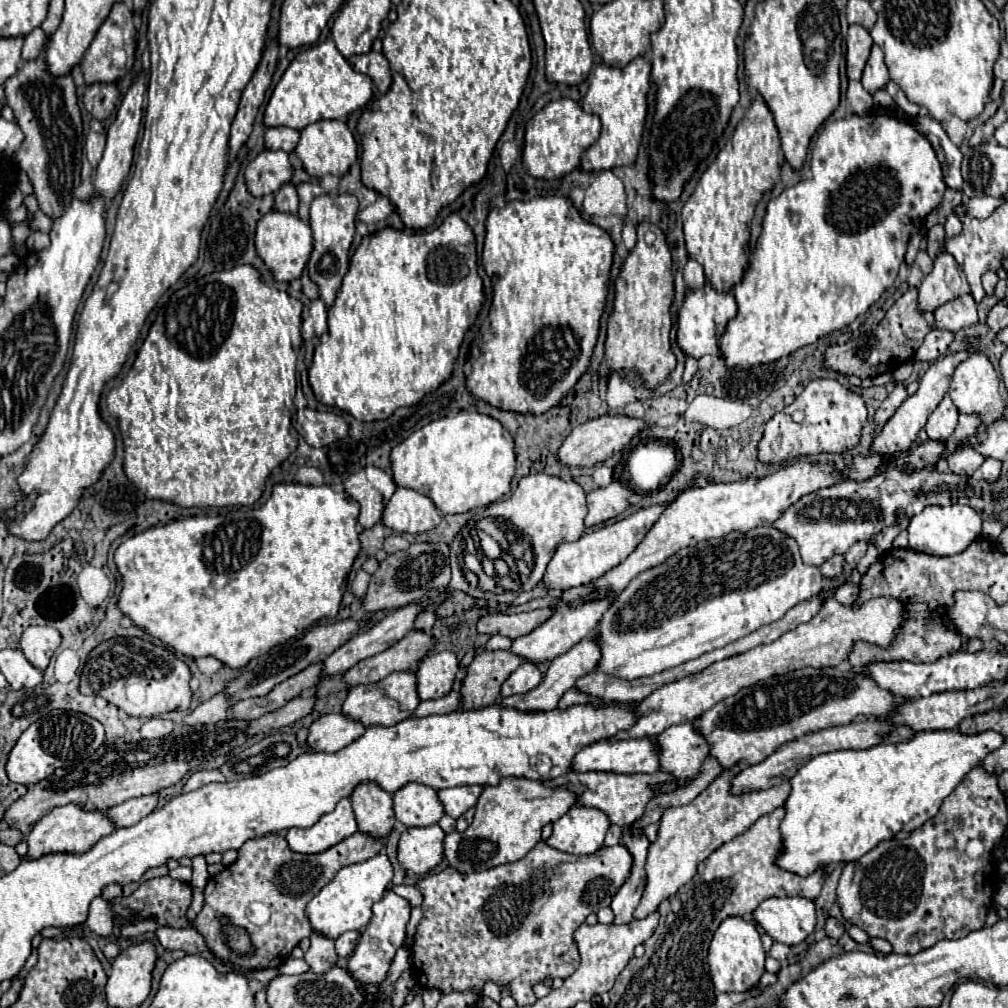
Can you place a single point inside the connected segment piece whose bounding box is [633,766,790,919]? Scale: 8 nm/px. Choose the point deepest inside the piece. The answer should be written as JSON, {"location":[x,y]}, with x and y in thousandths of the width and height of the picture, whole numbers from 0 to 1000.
{"location":[682,828]}

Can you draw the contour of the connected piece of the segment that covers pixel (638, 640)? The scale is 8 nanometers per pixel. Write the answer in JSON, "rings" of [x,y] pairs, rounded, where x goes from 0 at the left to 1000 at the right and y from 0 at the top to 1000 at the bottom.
{"rings":[[[764,520],[692,538],[688,544],[677,544],[659,560],[633,569],[619,587],[611,591],[593,619],[591,639],[595,641],[597,653],[593,655],[591,665],[617,675],[653,669],[704,645],[716,643],[758,619],[770,617],[784,603],[804,595],[815,583],[817,575],[813,565],[810,562],[800,562],[794,556],[792,540]]]}

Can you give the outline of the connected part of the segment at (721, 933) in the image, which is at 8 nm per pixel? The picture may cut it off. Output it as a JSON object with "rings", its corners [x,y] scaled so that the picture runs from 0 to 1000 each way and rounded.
{"rings":[[[722,909],[712,923],[708,925],[708,931],[704,935],[702,942],[702,960],[704,960],[704,970],[714,984],[740,984],[746,980],[754,968],[758,966],[758,940],[754,927],[750,919],[736,909]]]}

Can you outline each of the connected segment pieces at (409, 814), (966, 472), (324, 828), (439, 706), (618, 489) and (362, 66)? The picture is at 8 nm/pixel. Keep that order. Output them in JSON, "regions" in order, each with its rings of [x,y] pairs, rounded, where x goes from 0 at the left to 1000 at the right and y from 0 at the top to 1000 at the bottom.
{"regions":[[[[409,776],[391,786],[389,792],[393,813],[401,819],[429,819],[440,810],[435,788],[427,780]]],[[[956,444],[952,446],[950,450],[942,452],[940,454],[940,462],[946,470],[952,470],[952,472],[964,472],[966,466],[976,458],[978,454],[974,450],[970,450],[966,444]]],[[[339,792],[333,798],[331,806],[321,808],[310,821],[288,821],[288,825],[284,827],[284,835],[292,845],[315,847],[349,829],[353,823],[355,819],[349,798],[345,792]]],[[[450,679],[448,687],[444,690],[438,690],[435,694],[423,694],[423,696],[417,696],[415,704],[411,706],[411,710],[425,710],[425,708],[442,708],[442,706],[450,706],[454,704],[456,700],[456,679]]],[[[607,478],[601,484],[593,484],[593,486],[585,488],[583,490],[583,512],[579,516],[581,524],[593,522],[593,520],[617,510],[625,502],[625,498],[623,498],[625,490],[627,490],[627,486],[621,478]]],[[[367,50],[365,54],[347,58],[347,62],[349,62],[349,65],[351,65],[355,71],[361,71],[363,75],[369,77],[369,81],[373,83],[373,87],[377,89],[377,93],[383,93],[383,89],[385,89],[387,83],[389,83],[389,73],[387,73],[385,60],[383,60],[377,52]]]]}

